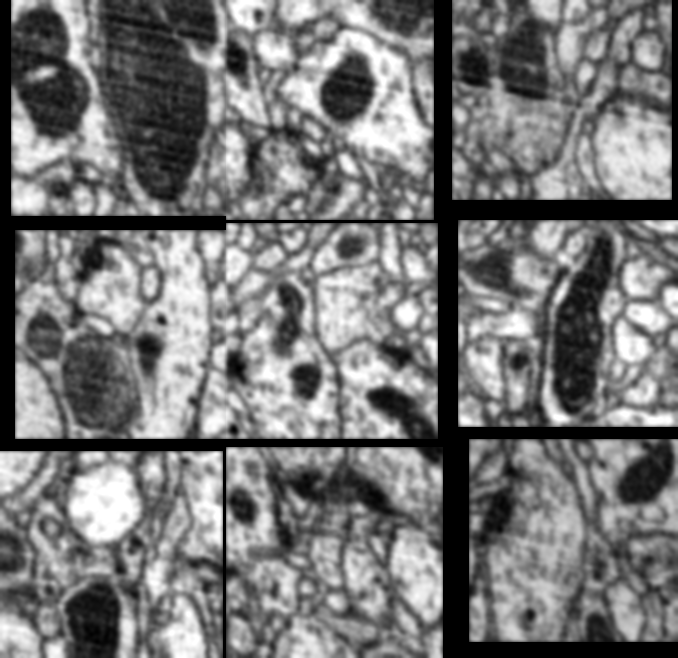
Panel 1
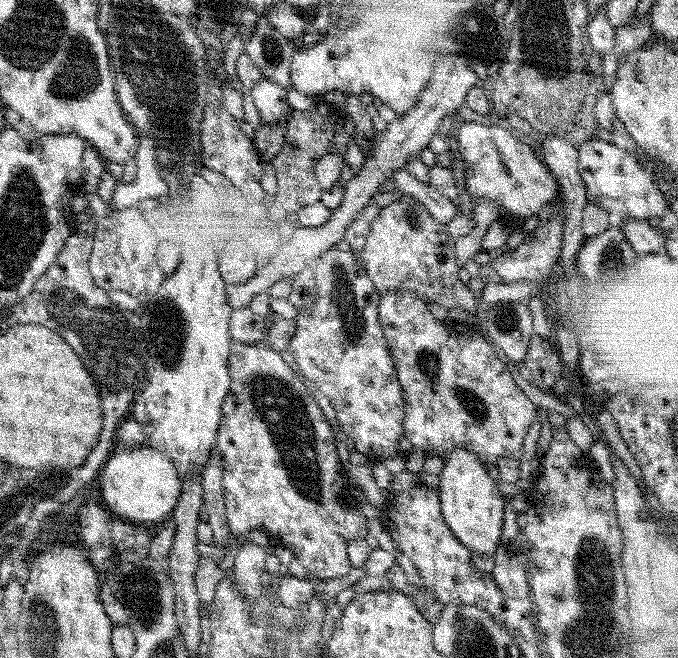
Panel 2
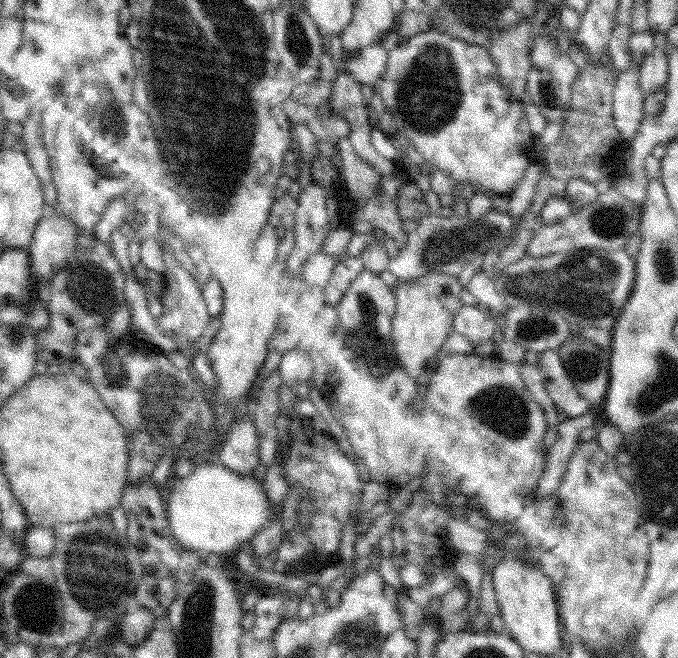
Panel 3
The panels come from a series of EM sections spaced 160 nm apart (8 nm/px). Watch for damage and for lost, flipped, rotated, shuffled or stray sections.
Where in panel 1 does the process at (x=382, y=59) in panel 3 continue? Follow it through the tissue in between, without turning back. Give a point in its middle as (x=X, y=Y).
(x=277, y=51)

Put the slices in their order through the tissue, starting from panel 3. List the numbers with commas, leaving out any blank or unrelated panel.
3, 1, 2

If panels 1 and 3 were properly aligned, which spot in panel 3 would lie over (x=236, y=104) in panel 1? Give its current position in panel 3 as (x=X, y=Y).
(x=313, y=117)

